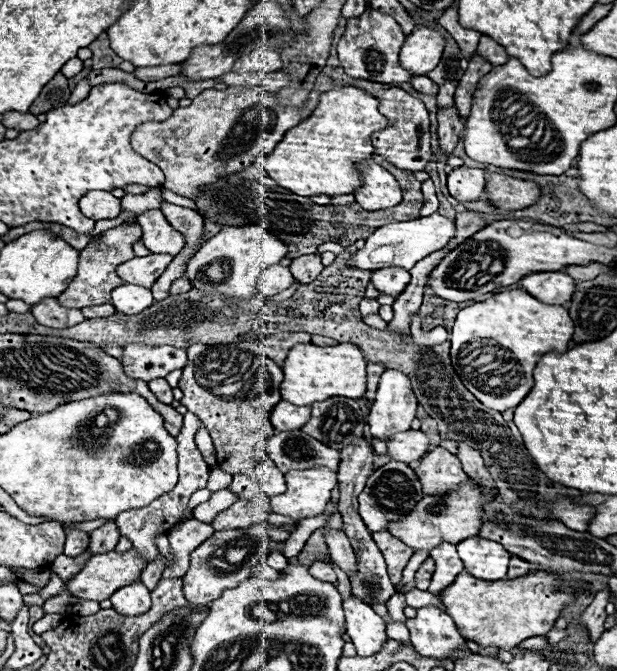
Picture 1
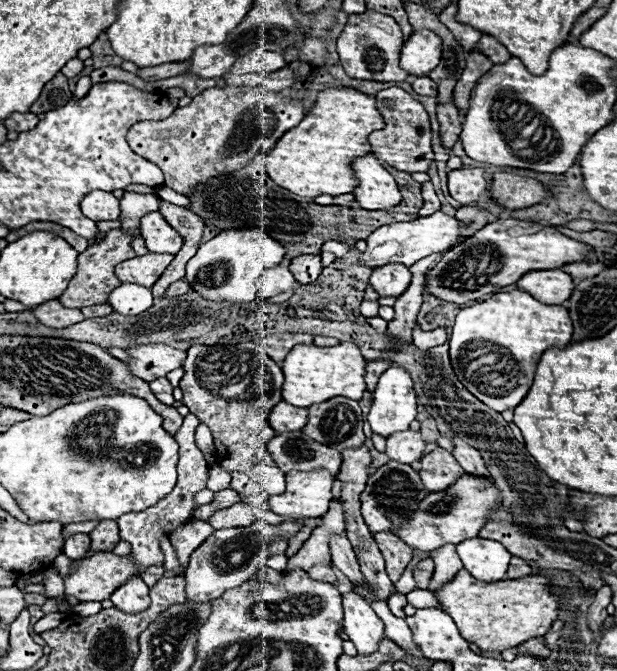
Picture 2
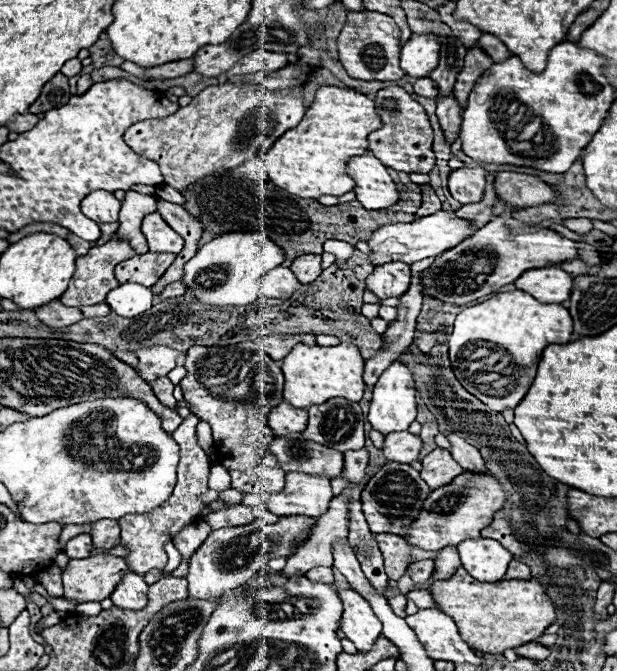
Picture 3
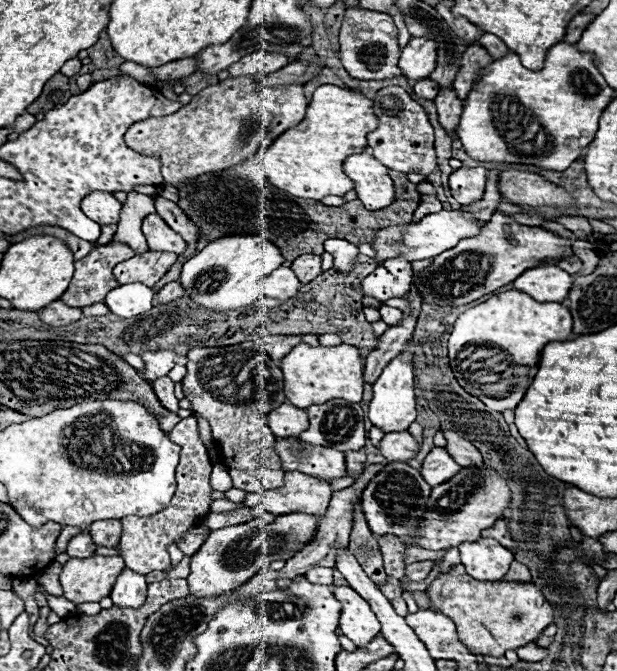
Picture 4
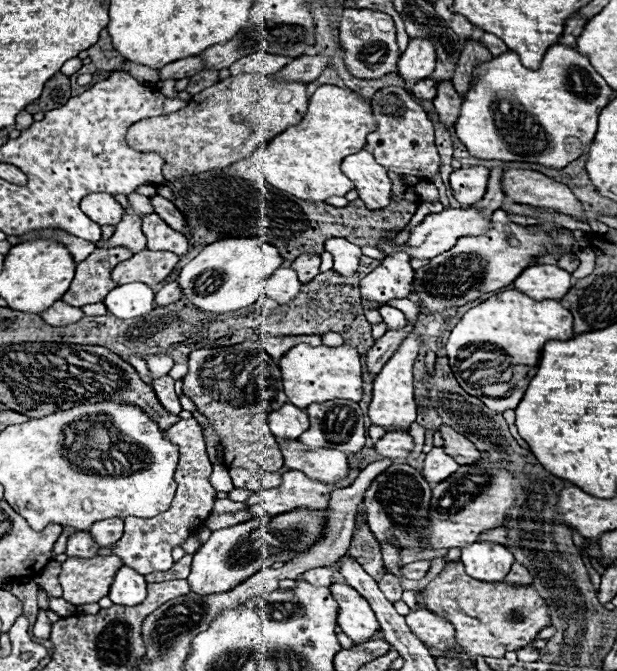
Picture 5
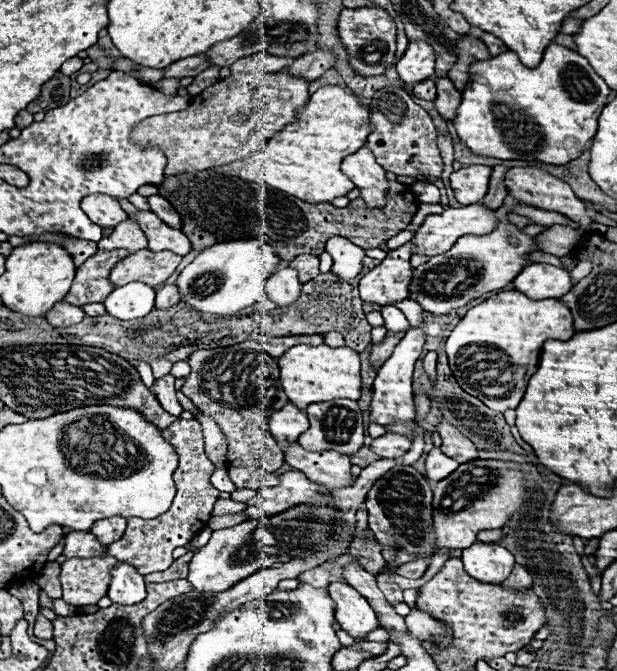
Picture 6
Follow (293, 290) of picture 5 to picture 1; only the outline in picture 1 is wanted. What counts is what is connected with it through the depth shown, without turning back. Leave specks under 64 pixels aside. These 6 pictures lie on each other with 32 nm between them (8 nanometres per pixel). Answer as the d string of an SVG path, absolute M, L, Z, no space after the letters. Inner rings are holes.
M274 264L272 268L266 268L266 272L260 274L256 286L259 294L266 296L266 298L272 298L272 296L280 294L282 290L290 288L294 282L296 280L286 266Z

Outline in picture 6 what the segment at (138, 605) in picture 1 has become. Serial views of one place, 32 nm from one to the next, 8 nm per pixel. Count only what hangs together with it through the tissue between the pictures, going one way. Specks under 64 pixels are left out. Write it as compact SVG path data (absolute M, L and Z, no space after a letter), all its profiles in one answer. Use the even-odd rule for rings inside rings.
M118 562L112 568L112 580L108 598L114 604L138 604L146 598L146 582L144 576L136 572L134 566L126 562Z

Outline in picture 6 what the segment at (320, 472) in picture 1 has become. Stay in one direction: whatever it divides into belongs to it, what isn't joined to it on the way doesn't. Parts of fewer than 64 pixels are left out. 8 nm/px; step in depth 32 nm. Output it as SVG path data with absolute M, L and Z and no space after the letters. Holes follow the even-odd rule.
M286 472L278 478L280 482L272 488L260 488L254 506L258 506L266 516L284 512L296 504L326 504L324 486L308 480L302 472Z

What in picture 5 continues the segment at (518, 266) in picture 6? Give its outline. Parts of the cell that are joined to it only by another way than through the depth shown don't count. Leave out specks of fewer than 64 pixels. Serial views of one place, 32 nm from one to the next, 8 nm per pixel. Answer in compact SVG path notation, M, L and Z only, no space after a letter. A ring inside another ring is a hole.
M496 210L492 214L492 228L482 236L464 236L458 240L458 244L440 254L434 256L426 266L418 268L414 272L412 282L412 294L420 302L420 306L432 310L432 312L444 312L450 308L464 306L476 298L480 298L486 292L504 288L512 284L522 268L528 268L534 262L534 256L538 254L550 254L550 238L546 232L530 234L524 226L518 226L510 222L508 214L504 210Z

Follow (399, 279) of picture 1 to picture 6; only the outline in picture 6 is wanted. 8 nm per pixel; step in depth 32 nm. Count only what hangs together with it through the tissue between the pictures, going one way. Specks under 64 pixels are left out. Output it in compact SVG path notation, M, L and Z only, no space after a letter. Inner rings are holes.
M406 242L396 250L390 250L380 266L370 270L360 280L360 298L370 304L390 306L408 298L408 284L412 276L410 256L414 244Z

